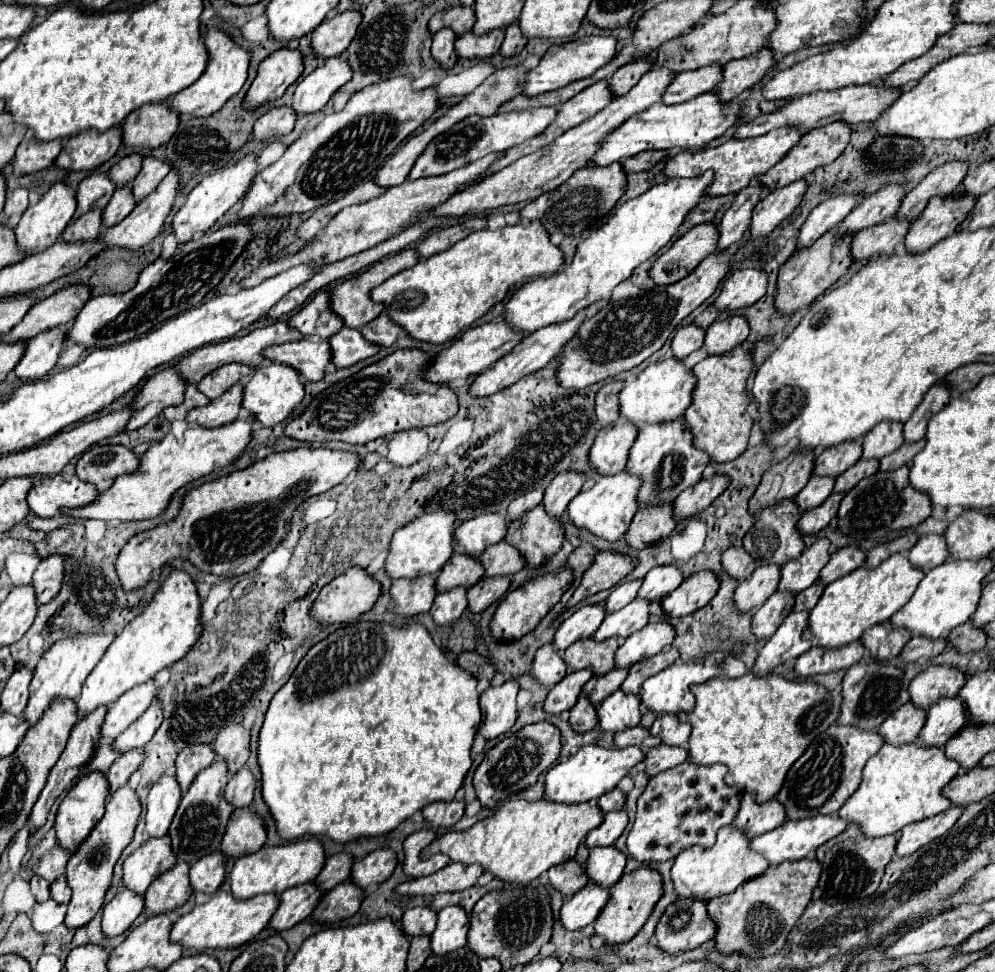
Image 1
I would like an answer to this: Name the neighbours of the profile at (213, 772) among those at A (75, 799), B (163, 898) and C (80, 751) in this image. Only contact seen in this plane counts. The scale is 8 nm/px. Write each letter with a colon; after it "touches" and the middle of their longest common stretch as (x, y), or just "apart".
A: apart
B: touches (184, 862)
C: apart

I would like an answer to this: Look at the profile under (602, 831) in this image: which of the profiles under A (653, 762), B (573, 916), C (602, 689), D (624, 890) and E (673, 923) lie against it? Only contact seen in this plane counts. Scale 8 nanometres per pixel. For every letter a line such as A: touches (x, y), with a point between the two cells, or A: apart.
A: apart
B: apart
C: apart
D: apart
E: apart

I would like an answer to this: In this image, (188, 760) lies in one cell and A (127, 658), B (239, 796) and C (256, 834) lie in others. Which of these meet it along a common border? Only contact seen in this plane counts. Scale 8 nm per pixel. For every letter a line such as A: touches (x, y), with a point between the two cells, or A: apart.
A: apart
B: apart
C: apart

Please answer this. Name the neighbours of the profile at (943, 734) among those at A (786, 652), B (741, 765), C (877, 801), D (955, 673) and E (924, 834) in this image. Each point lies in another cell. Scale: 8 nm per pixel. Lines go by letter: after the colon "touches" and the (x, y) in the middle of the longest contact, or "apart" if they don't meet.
A: apart
B: apart
C: touches (929, 745)
D: touches (940, 699)
E: apart

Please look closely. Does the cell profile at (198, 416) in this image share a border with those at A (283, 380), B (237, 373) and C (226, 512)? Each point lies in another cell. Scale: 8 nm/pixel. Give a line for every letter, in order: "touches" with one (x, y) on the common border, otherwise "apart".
A: touches (242, 394)
B: touches (225, 390)
C: apart

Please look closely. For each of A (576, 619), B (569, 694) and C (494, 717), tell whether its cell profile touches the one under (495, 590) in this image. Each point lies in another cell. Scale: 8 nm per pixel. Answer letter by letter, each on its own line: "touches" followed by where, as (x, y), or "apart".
A: apart
B: apart
C: apart

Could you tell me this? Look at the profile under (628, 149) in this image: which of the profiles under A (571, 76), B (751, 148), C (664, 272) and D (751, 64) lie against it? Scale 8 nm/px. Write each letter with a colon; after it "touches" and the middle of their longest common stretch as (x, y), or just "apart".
A: apart
B: touches (693, 148)
C: apart
D: touches (720, 99)

